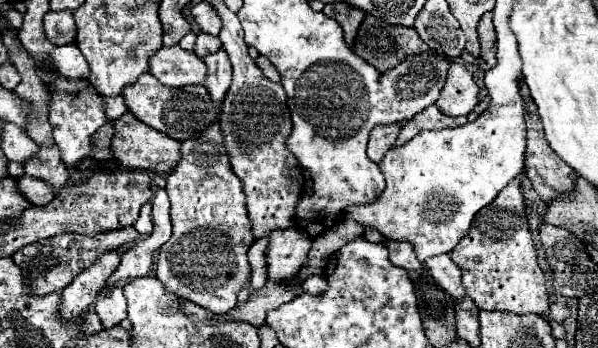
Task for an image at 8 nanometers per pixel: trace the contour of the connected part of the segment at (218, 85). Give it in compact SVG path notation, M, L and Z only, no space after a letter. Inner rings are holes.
M223 49L219 53L205 57L203 61L207 65L205 87L207 87L209 95L213 97L213 103L221 111L221 103L229 91L229 85L231 85L231 61Z

